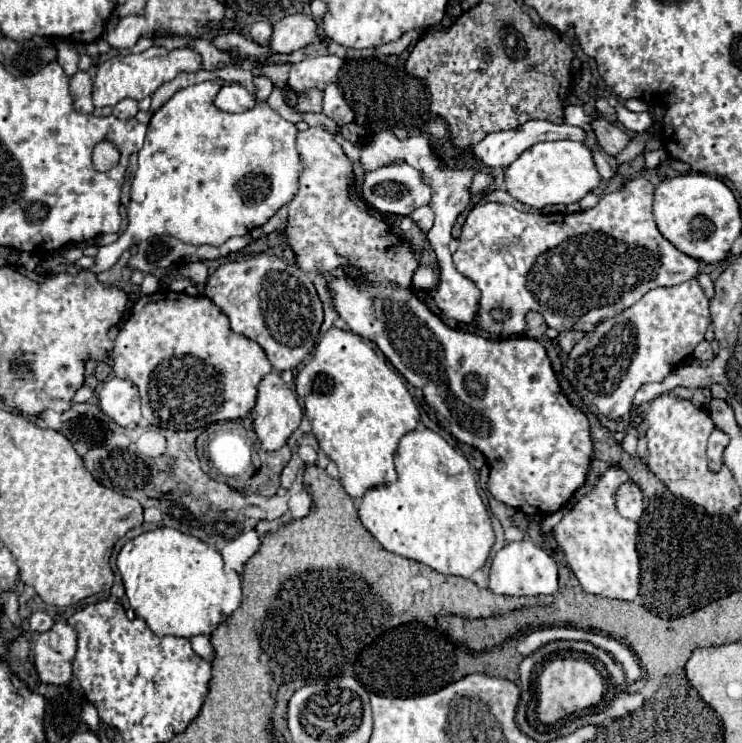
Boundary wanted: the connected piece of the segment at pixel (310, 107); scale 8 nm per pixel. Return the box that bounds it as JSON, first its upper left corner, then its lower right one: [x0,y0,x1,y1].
[298,87,324,113]

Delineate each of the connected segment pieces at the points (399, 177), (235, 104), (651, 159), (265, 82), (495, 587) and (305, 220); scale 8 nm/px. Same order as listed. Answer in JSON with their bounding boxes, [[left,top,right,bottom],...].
[[362,163,432,217],[214,83,256,113],[644,148,668,169],[254,77,272,102],[488,539,558,595],[288,127,418,287]]

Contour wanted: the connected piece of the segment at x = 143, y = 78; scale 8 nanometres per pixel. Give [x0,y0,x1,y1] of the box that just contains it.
[92,45,200,107]

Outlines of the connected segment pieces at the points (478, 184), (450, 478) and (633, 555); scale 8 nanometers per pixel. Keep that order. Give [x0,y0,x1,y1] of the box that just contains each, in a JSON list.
[[472,171,494,193],[358,429,494,577],[554,467,644,601]]

